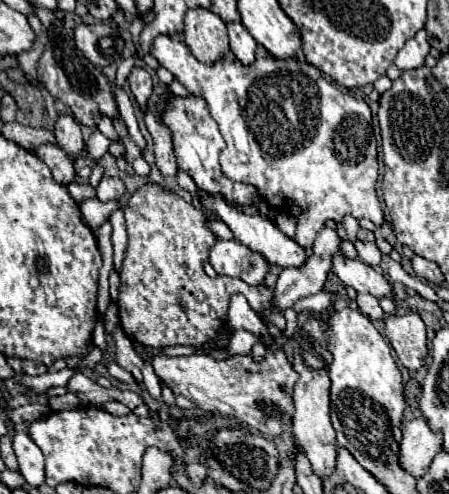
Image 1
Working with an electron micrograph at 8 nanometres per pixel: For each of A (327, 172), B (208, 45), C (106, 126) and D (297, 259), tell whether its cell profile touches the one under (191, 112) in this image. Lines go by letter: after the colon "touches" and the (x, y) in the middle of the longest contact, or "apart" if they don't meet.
A: touches (224, 147)
B: apart
C: apart
D: touches (220, 194)

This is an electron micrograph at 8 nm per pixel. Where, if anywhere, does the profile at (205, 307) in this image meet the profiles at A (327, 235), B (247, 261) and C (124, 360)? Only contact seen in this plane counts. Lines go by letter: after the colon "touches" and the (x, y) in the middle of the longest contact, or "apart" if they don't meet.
A: touches (276, 301)
B: touches (241, 279)
C: touches (126, 334)

